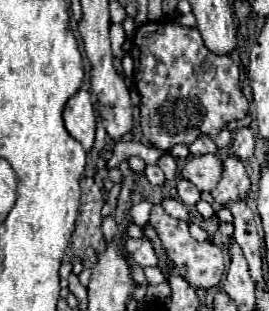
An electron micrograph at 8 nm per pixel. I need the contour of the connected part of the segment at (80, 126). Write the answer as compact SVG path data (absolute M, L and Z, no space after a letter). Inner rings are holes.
M80 89L78 93L74 93L66 107L64 107L64 125L68 129L68 133L82 143L82 147L86 151L92 149L94 145L94 129L96 129L96 113L94 113L94 105L90 99L90 93Z

